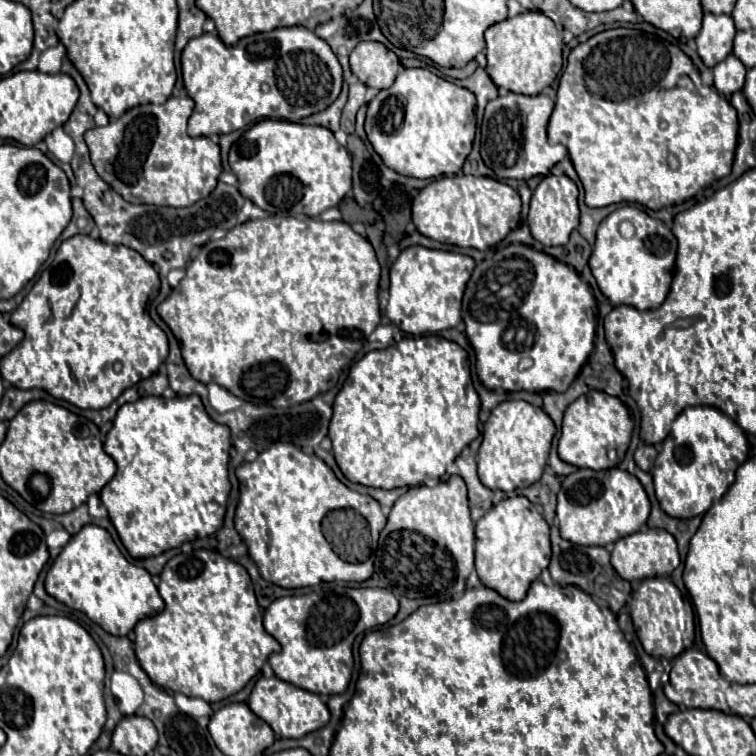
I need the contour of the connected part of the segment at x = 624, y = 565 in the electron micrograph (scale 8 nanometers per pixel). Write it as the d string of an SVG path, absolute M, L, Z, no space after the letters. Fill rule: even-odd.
M642 529L638 533L622 537L616 541L612 551L612 567L626 581L670 575L678 565L680 565L680 555L678 555L676 539L666 529Z

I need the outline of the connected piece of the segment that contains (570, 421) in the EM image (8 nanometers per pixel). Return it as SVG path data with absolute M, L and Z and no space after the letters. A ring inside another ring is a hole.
M588 391L586 395L580 395L574 403L568 405L568 411L564 413L562 423L562 435L558 441L558 455L562 461L574 465L574 467L590 467L590 469L610 469L614 463L606 457L608 449L614 447L618 451L618 457L622 459L632 437L632 419L628 415L628 409L618 397L612 397L602 391Z

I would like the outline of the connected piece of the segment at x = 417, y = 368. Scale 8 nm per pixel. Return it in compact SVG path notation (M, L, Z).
M440 335L404 337L400 343L366 353L352 365L348 379L334 399L334 415L330 421L332 453L352 483L380 489L396 489L424 483L430 477L442 477L446 467L468 447L478 433L480 399L472 385L468 353L454 341Z

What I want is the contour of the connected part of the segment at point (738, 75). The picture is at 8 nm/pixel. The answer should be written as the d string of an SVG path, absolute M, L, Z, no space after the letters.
M728 55L722 63L714 67L714 87L724 97L730 97L734 91L740 91L744 87L746 67L736 55Z

